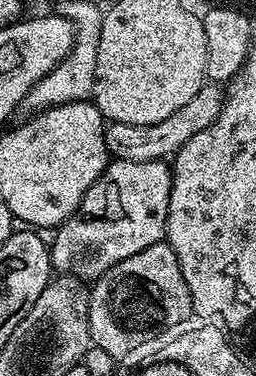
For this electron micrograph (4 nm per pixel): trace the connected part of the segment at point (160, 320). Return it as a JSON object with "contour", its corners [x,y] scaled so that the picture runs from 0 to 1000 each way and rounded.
{"contour":[[[621,644],[578,654],[578,665],[547,665],[547,676],[516,676],[516,686],[484,686],[484,697],[453,697],[379,745],[363,747],[352,779],[352,899],[363,923],[438,941],[449,957],[477,957],[516,931],[551,928],[563,907],[578,907],[641,872],[664,872],[750,838],[734,750],[719,750],[719,729],[703,718],[703,697],[672,665],[672,654]]]}

